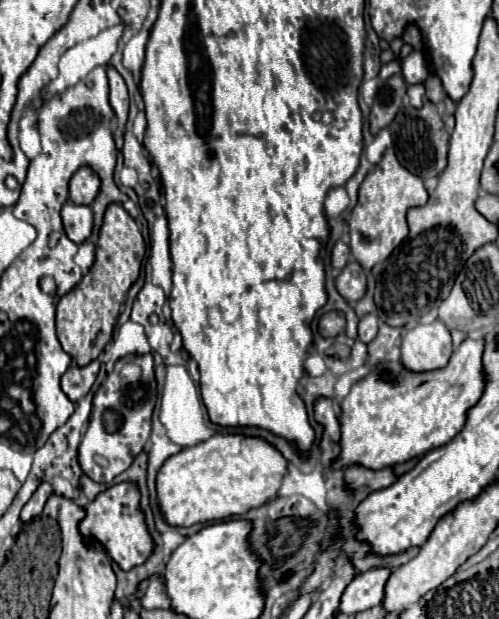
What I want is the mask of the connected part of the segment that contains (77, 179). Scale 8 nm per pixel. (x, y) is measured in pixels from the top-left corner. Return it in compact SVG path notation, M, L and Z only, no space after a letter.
M81 166L69 180L69 200L73 204L89 206L99 194L99 186L101 186L99 176L89 166Z

